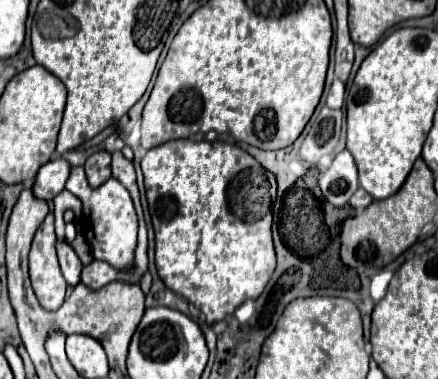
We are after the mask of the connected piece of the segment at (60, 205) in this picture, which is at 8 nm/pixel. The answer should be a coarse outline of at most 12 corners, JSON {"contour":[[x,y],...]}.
{"contour":[[63,190],[55,200],[55,234],[65,234],[63,212],[81,216],[81,202]]}

